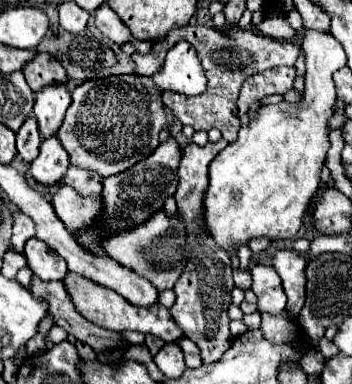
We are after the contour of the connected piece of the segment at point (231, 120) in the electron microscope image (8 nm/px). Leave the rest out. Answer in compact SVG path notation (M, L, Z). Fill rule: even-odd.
M187 24L183 28L171 30L167 34L167 38L157 42L149 54L145 54L145 56L133 54L131 58L137 64L137 74L143 74L143 76L155 74L163 66L167 50L171 46L175 46L179 40L191 42L191 46L197 50L197 56L203 64L207 78L209 78L209 86L207 86L207 92L203 92L199 96L183 96L183 94L166 91L162 94L163 104L181 120L183 126L191 126L193 130L217 128L217 130L221 130L221 134L227 142L235 142L237 132L241 128L241 122L239 122L239 116L235 110L241 82L245 78L249 78L251 74L257 74L267 68L295 66L295 60L301 54L301 46L295 42L289 42L289 40L281 42L281 40L273 40L273 38L267 38L267 36L261 36L261 34L255 34L249 30L225 30L223 32L223 30L215 30L215 28L207 28L207 26ZM247 34L257 36L255 40L249 42L249 52L247 52Z

